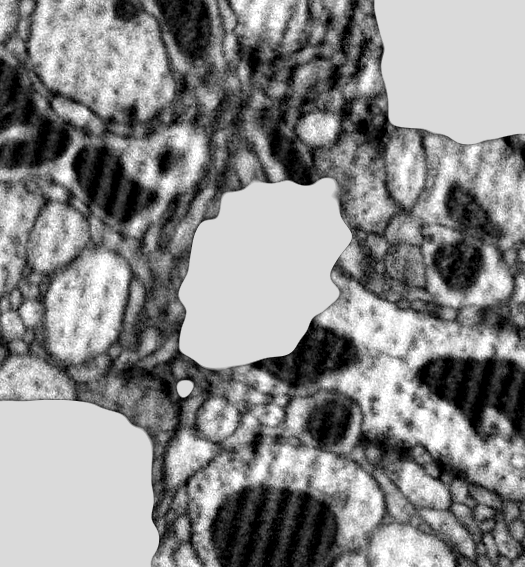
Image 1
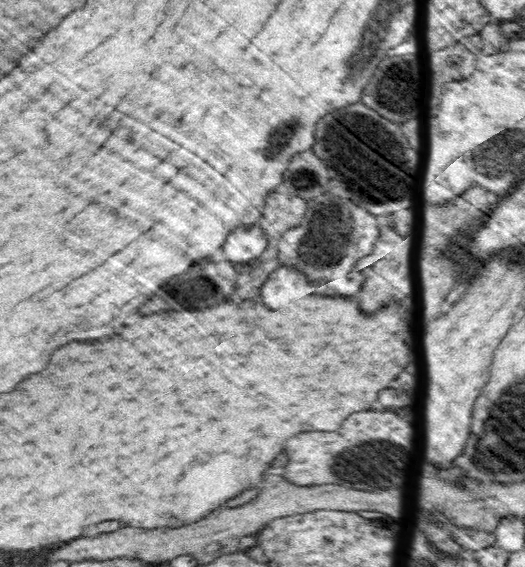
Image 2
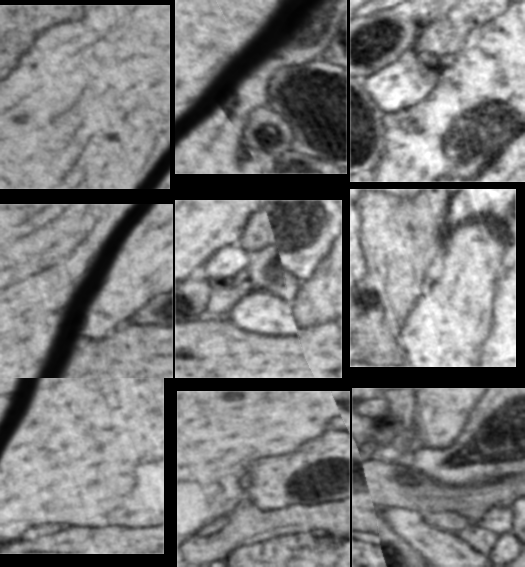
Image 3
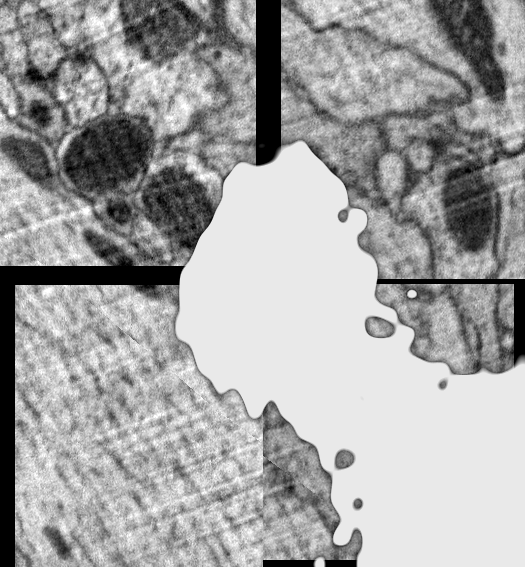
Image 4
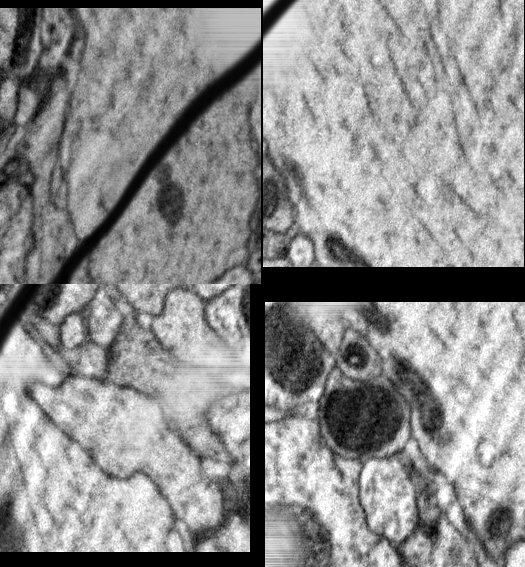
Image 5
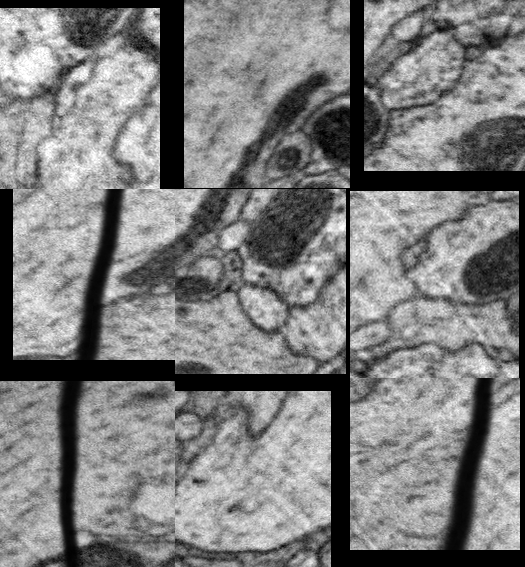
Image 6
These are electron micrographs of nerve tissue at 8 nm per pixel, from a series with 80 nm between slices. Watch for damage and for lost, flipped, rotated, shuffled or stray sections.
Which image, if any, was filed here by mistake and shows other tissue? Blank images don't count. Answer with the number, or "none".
1

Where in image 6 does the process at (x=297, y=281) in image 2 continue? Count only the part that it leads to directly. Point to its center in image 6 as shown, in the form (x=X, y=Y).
(x=267, y=313)

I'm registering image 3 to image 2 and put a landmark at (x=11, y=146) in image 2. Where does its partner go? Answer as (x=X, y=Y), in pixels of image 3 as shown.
(x=45, y=153)

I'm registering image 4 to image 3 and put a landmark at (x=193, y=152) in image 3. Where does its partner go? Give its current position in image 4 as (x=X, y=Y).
(x=137, y=322)

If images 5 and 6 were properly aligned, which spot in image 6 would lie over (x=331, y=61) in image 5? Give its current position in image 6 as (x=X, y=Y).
(x=84, y=253)

